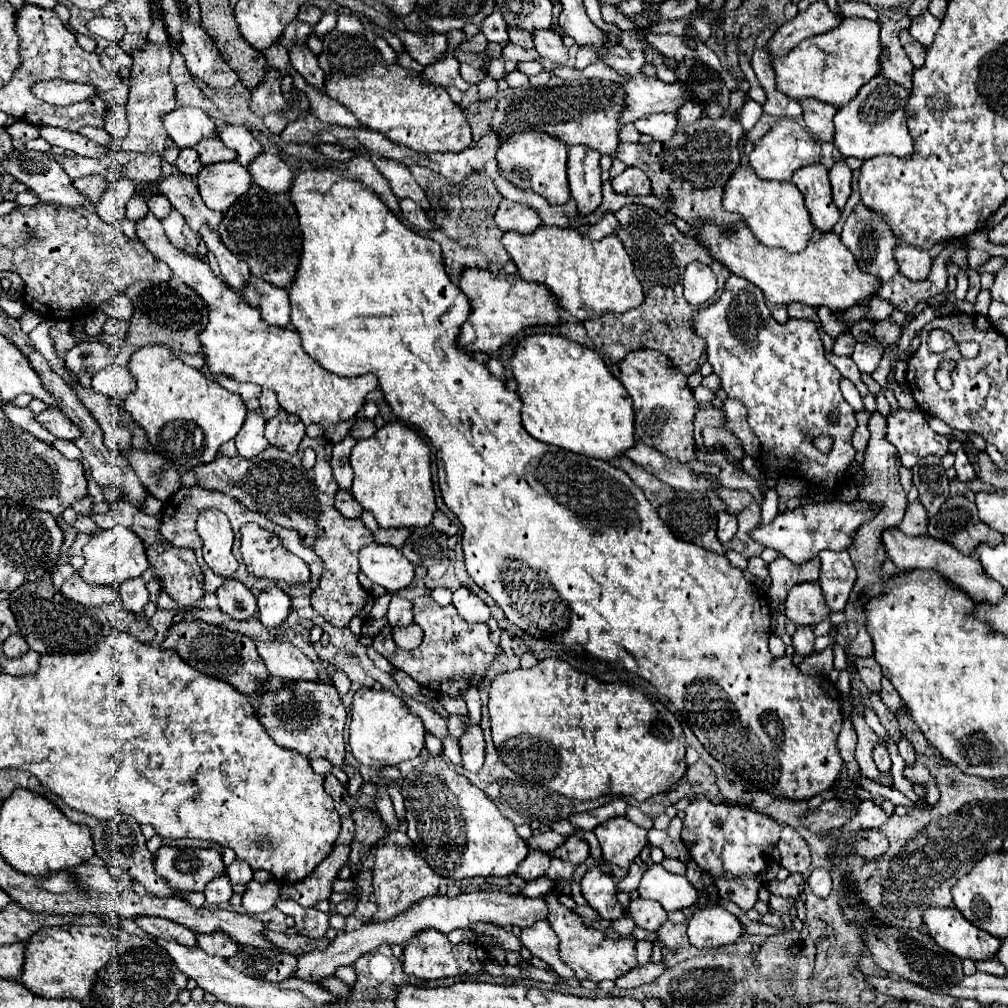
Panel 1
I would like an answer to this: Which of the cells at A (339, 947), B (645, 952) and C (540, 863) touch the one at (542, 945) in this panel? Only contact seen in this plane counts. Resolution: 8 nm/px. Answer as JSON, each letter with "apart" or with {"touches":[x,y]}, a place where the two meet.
{"A":{"touches":[533,923]},"B":"apart","C":"apart"}

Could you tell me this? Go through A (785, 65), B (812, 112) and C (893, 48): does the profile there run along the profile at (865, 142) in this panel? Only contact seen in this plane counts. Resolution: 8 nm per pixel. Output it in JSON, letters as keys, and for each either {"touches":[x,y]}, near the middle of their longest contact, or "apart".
{"A":{"touches":[859,90]},"B":{"touches":[834,126]},"C":{"touches":[894,82]}}

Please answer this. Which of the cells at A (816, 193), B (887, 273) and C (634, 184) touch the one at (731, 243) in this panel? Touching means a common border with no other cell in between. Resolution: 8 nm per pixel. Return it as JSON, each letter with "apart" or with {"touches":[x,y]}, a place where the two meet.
{"A":{"touches":[823,231]},"B":{"touches":[857,261]},"C":"apart"}

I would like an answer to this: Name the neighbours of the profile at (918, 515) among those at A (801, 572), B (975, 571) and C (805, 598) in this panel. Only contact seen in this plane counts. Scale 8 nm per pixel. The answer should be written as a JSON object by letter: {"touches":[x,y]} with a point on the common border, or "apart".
{"A":"apart","B":{"touches":[911,535]},"C":"apart"}

